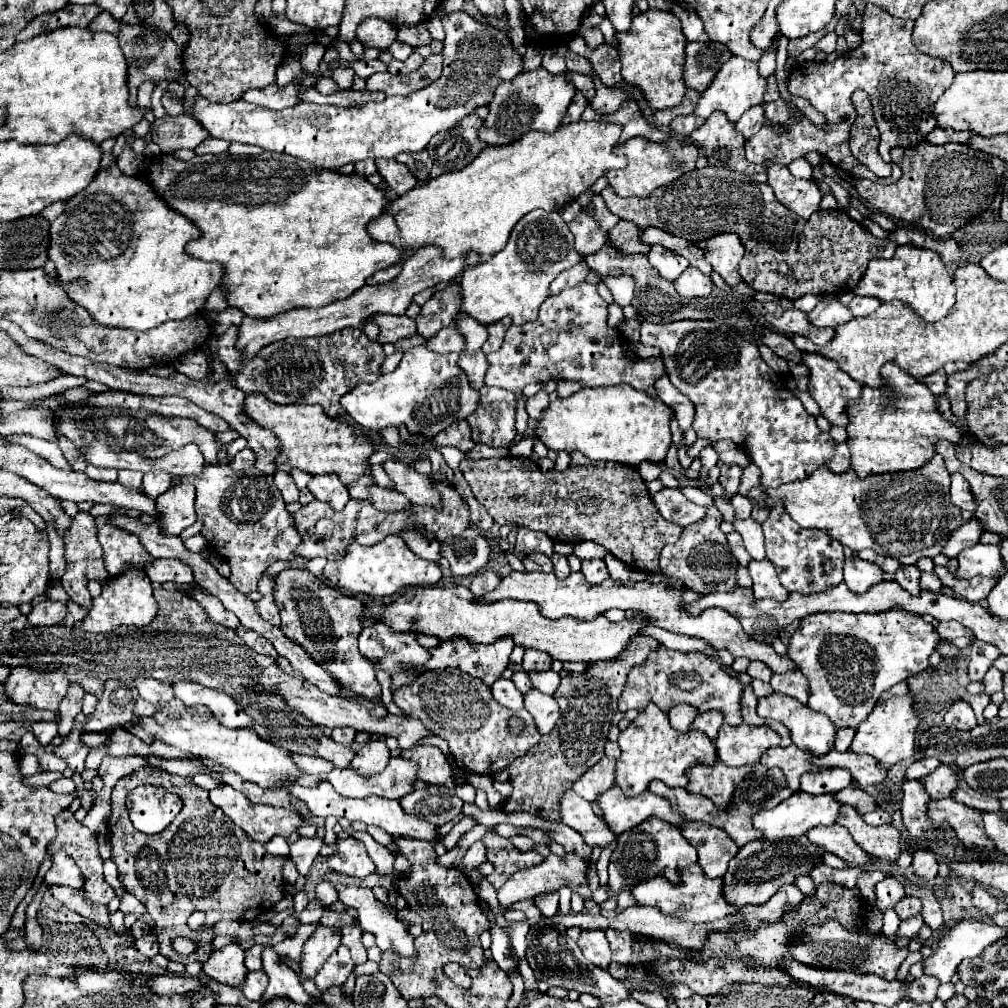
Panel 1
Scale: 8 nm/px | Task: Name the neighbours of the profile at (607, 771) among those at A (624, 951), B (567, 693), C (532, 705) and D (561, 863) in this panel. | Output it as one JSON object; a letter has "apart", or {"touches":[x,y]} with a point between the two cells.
{"A":"apart","B":{"touches":[586,771]},"C":"apart","D":"apart"}

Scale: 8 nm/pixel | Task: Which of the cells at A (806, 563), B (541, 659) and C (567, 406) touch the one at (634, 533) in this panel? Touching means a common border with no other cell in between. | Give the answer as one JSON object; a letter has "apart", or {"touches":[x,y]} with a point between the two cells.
{"A":"apart","B":"apart","C":{"touches":[602,460]}}

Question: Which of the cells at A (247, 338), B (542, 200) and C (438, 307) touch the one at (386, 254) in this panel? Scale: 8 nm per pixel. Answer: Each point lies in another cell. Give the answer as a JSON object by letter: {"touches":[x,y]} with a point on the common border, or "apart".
{"A":{"touches":[305,306]},"B":{"touches":[378,240]},"C":"apart"}

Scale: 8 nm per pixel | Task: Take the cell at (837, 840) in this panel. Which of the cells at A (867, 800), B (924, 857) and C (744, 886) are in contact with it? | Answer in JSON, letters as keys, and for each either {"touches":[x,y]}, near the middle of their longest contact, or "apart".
{"A":"apart","B":"apart","C":{"touches":[814,843]}}

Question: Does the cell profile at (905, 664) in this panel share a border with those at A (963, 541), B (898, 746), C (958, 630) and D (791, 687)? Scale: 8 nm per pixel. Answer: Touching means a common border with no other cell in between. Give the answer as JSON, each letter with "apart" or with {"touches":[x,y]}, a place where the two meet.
{"A":"apart","B":{"touches":[878,701]},"C":{"touches":[938,633]},"D":{"touches":[807,683]}}

